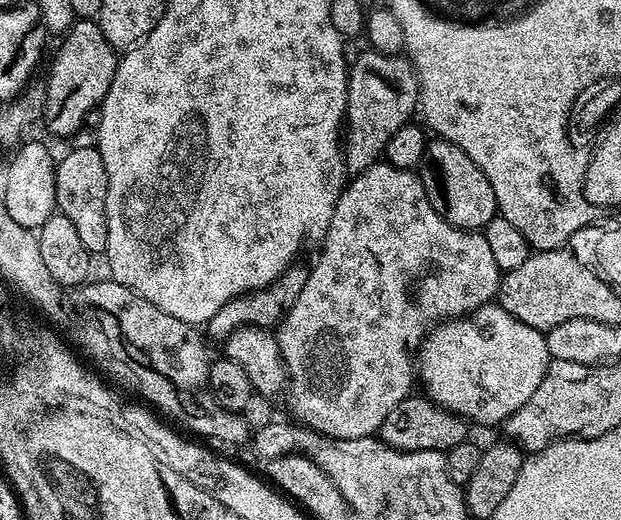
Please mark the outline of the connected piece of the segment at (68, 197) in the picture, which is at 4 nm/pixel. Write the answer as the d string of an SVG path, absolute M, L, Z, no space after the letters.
M72 147L69 153L56 163L56 207L70 224L78 230L86 251L93 255L104 255L108 252L106 235L108 220L106 219L106 163L102 163L102 155L96 148Z

